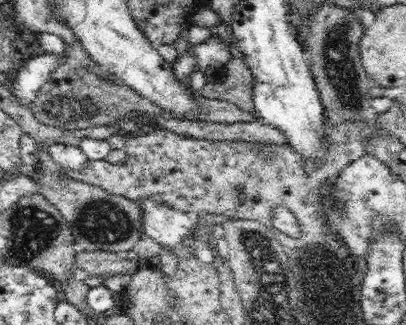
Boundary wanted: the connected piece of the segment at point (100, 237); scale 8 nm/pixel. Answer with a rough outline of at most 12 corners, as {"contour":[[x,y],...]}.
{"contour":[[36,146],[37,192],[75,248],[136,250],[142,201],[72,179]]}

